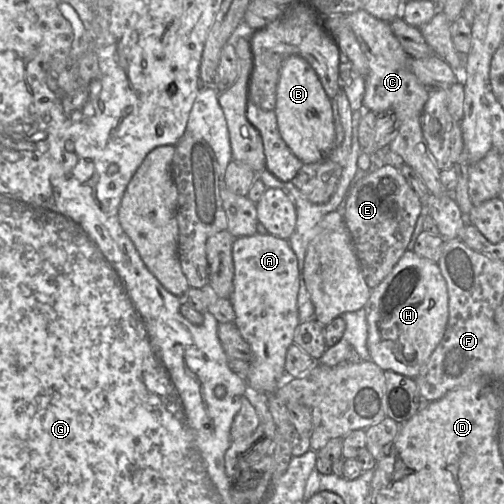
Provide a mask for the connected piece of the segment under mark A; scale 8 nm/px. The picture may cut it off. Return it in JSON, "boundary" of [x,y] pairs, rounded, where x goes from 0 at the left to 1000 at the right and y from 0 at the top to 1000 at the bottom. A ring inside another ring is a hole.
{"boundary":[[[506,462],[466,472],[462,577],[454,591],[466,621],[464,643],[494,683],[498,714],[486,748],[494,768],[530,784],[544,780],[565,736],[565,712],[593,639],[591,516],[571,476],[536,462]]]}

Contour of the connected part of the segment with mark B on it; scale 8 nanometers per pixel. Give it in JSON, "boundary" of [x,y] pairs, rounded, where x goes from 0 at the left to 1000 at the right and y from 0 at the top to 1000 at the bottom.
{"boundary":[[[591,109],[571,111],[558,129],[544,222],[560,276],[603,325],[633,321],[655,306],[665,280],[657,196],[625,139]]]}

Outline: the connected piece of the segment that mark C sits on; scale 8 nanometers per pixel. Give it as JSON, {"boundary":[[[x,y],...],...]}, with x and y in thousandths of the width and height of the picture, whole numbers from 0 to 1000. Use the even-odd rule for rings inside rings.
{"boundary":[[[720,18],[685,28],[685,38],[704,67],[730,127],[720,214],[744,226],[766,218],[780,220],[788,236],[788,268],[770,290],[774,302],[790,308],[800,323],[833,347],[857,387],[891,383],[873,359],[873,337],[849,304],[839,274],[833,238],[851,192],[851,175],[817,143],[815,113],[780,67],[772,44],[754,40]]]}

